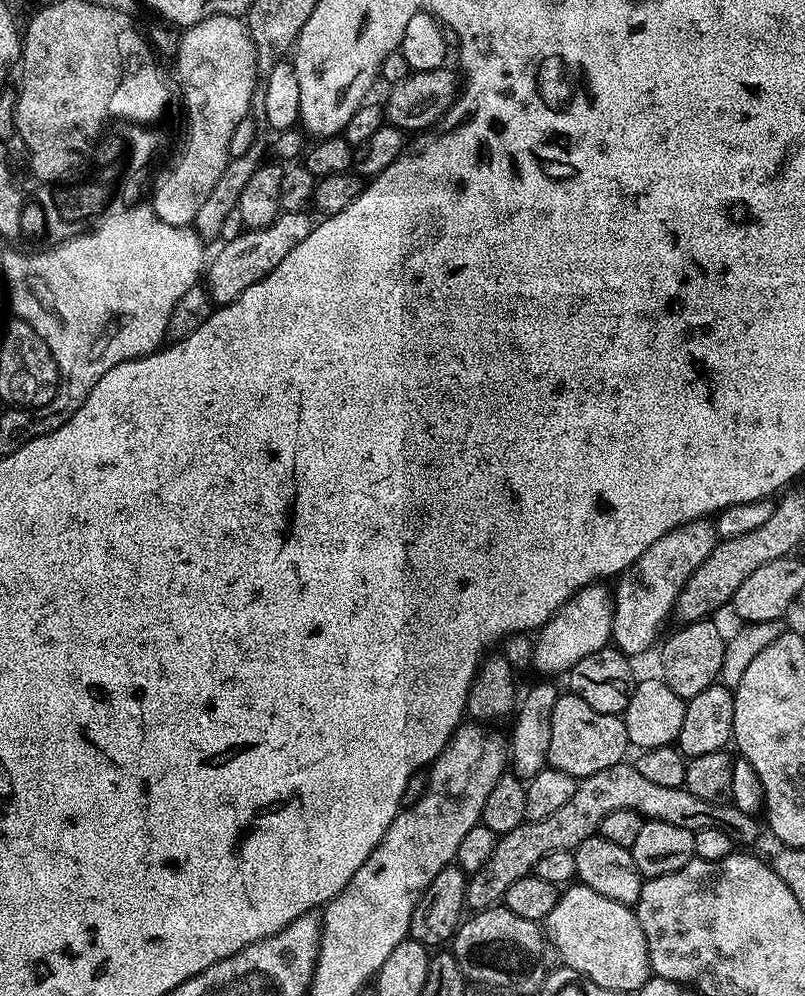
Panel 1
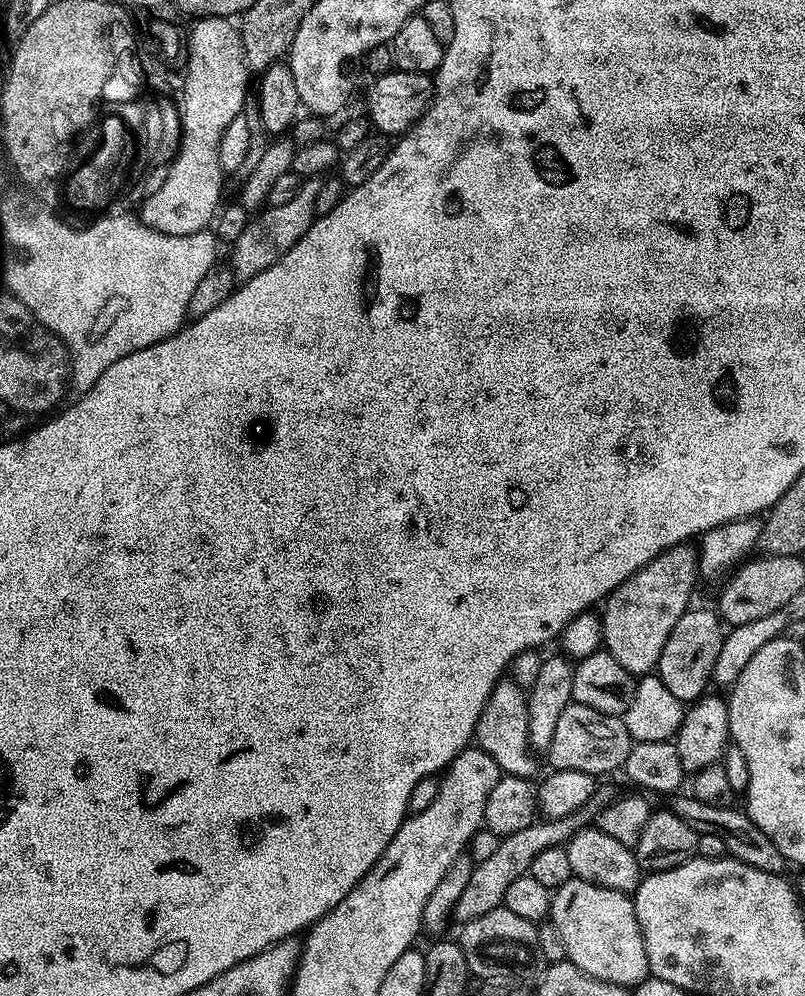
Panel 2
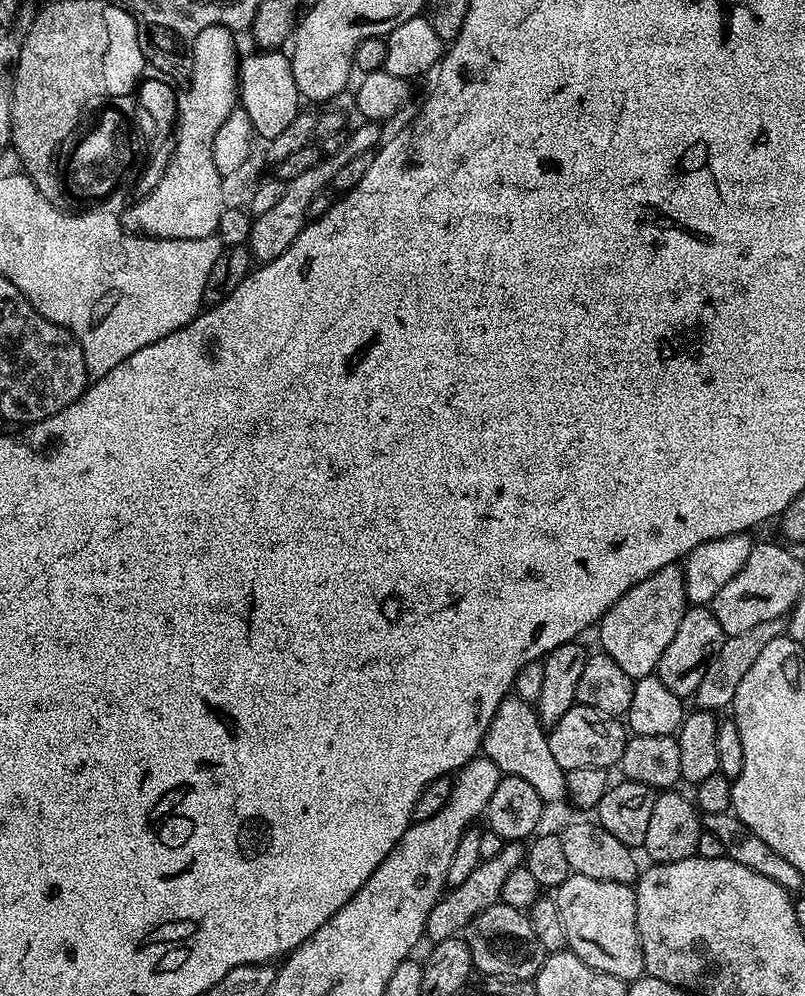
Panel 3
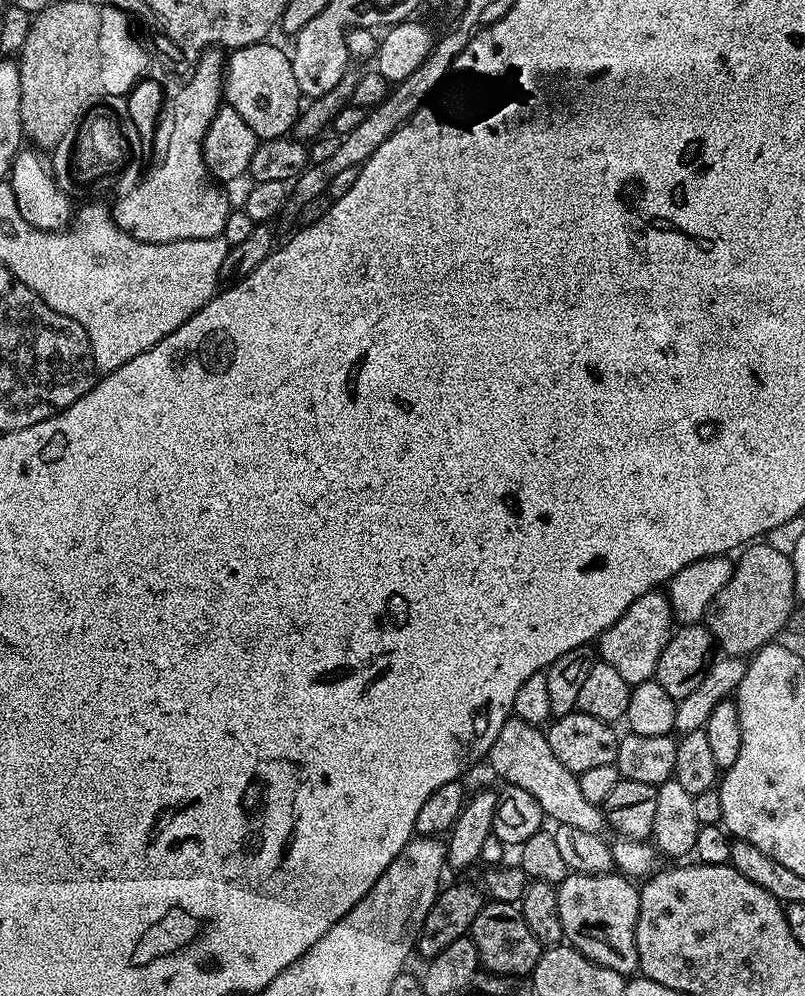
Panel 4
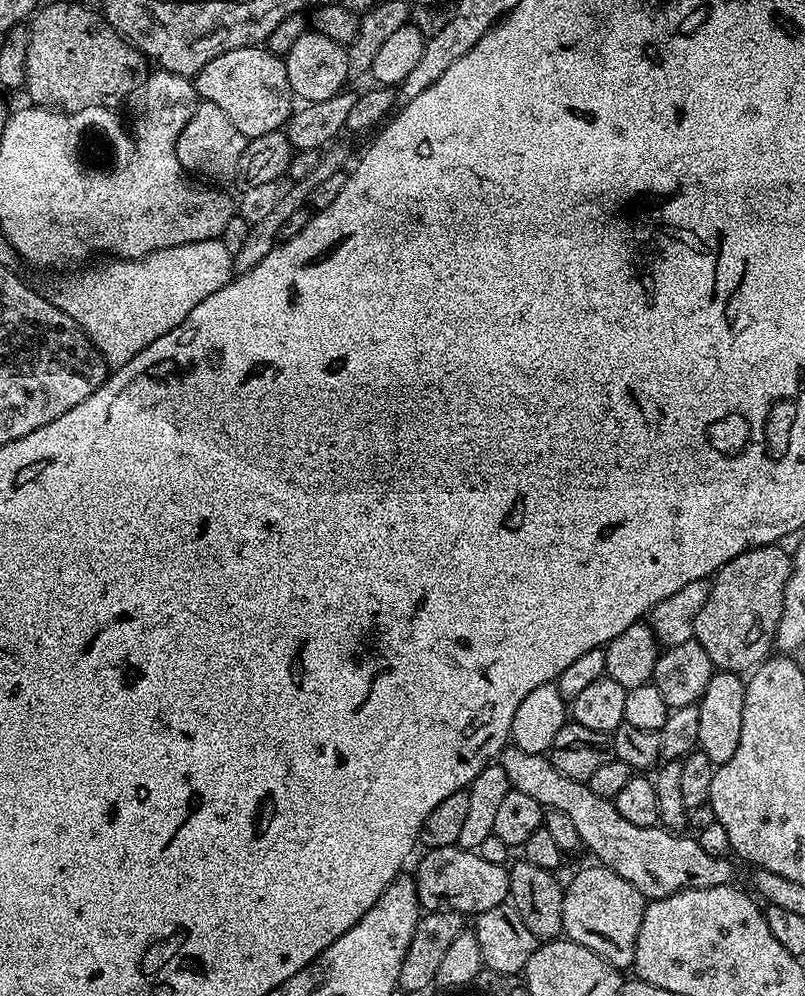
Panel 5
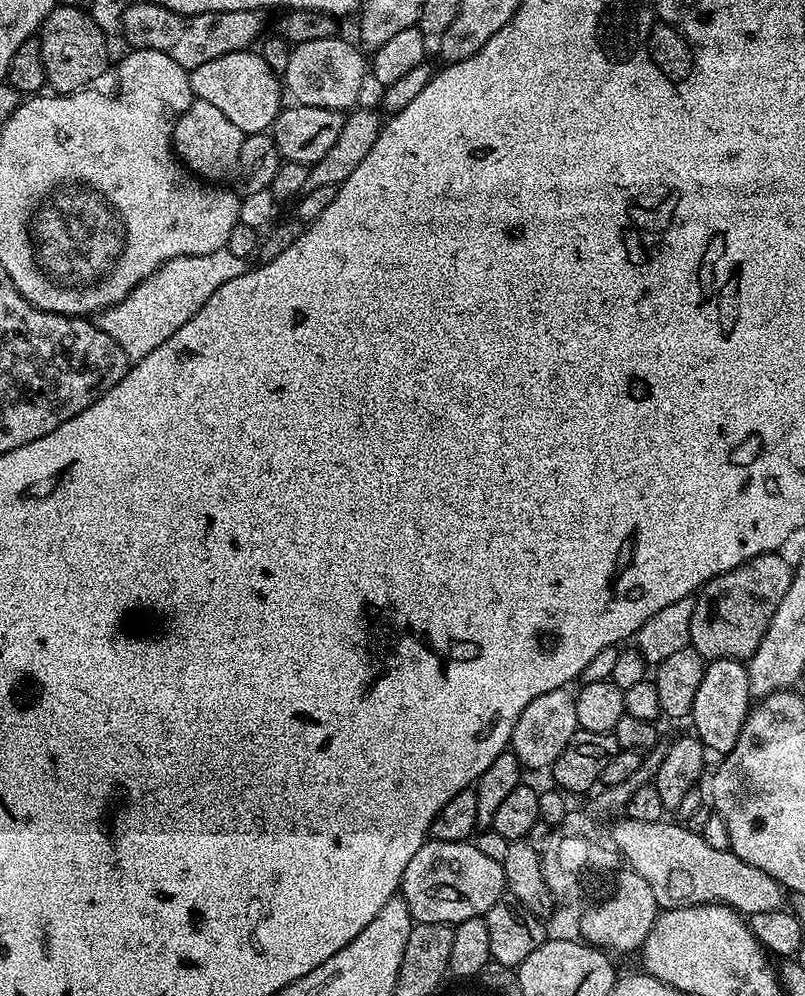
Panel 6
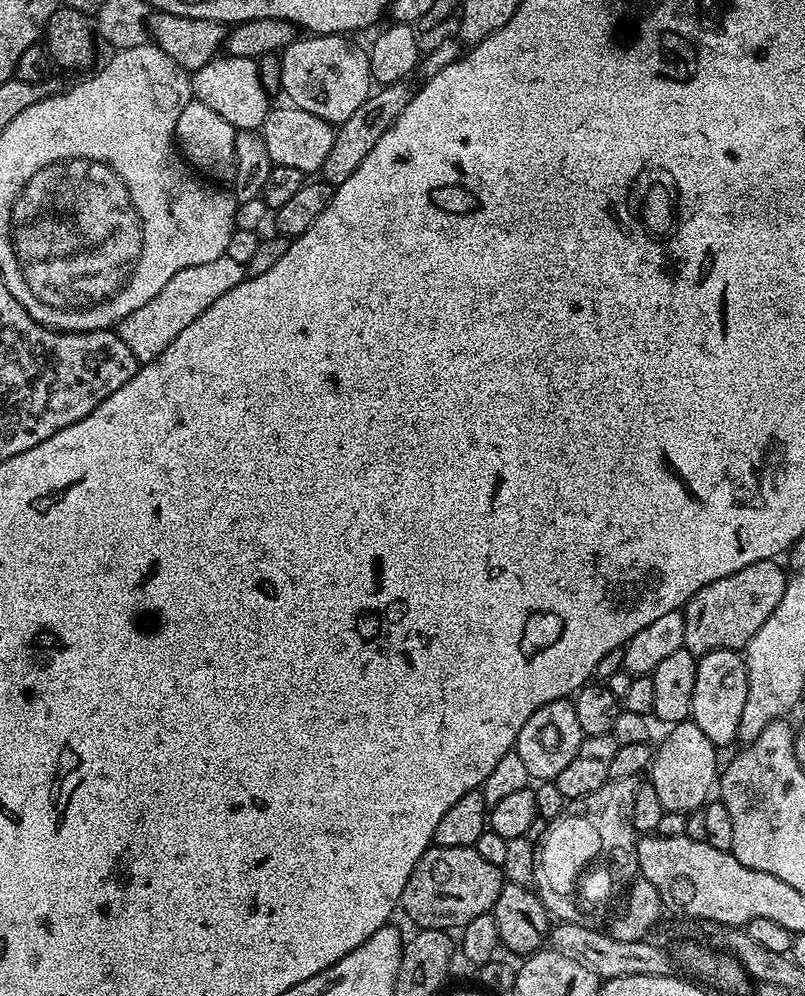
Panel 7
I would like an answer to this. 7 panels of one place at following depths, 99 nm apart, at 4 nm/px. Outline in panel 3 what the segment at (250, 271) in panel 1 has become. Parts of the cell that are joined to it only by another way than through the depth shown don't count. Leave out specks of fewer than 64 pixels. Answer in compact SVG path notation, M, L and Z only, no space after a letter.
M360 122L353 132L351 129L347 133L347 140L337 153L324 156L314 166L310 166L310 170L298 174L298 178L285 183L282 202L277 202L272 209L266 210L266 214L255 217L252 221L252 229L246 247L253 261L273 260L291 246L296 235L304 229L305 224L309 223L307 210L314 196L325 191L331 185L334 174L338 174L338 170L342 170L342 166L346 166L346 162L359 156L369 155L381 143L380 128L381 125L376 122Z

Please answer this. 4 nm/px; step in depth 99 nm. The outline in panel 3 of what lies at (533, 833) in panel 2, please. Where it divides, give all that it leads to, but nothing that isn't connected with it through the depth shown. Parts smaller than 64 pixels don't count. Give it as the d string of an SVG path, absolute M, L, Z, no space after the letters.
M505 843L504 848L498 850L498 854L494 854L494 858L481 860L479 866L467 876L466 882L451 885L430 910L426 929L427 939L435 942L459 937L471 920L482 914L482 910L501 903L502 886L506 886L506 878L510 878L510 874L514 874L514 870L523 865L525 851L523 843Z

